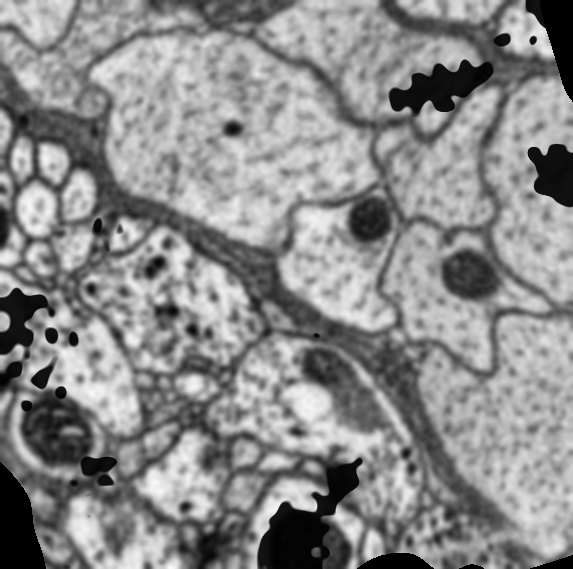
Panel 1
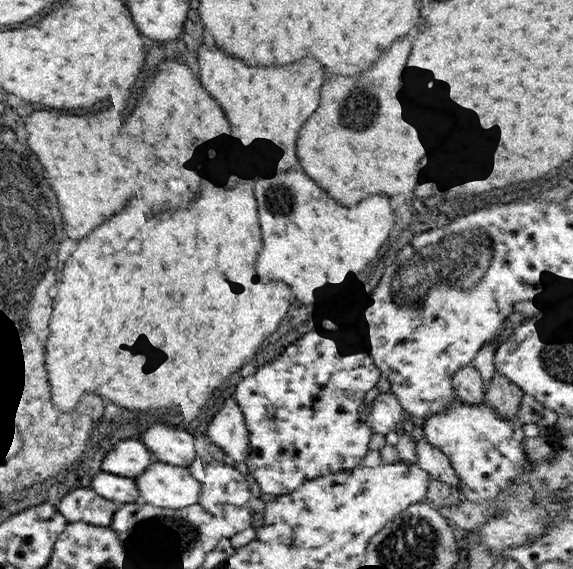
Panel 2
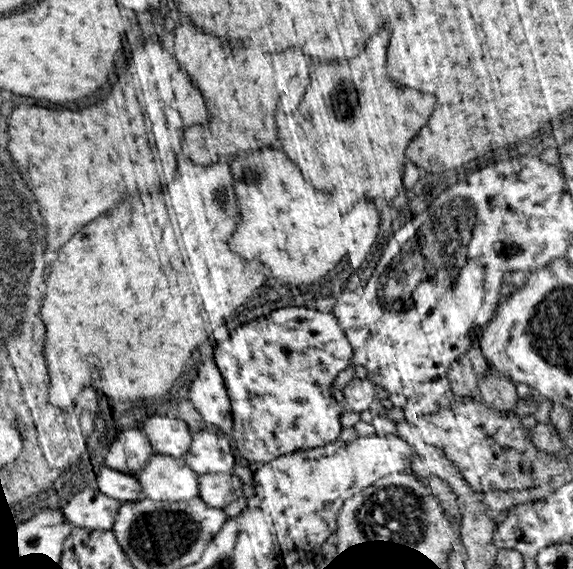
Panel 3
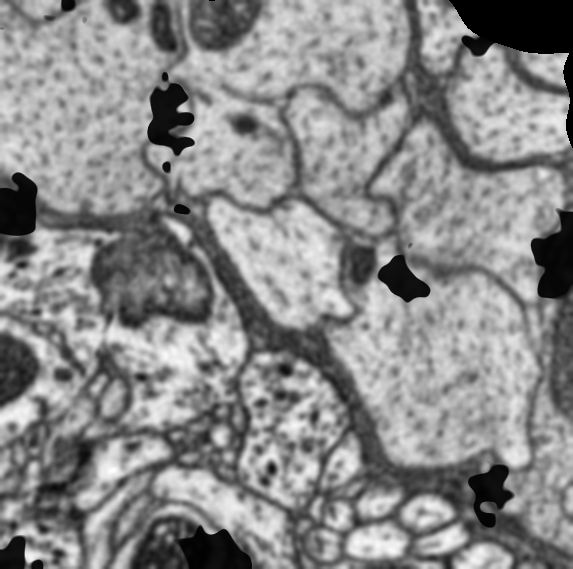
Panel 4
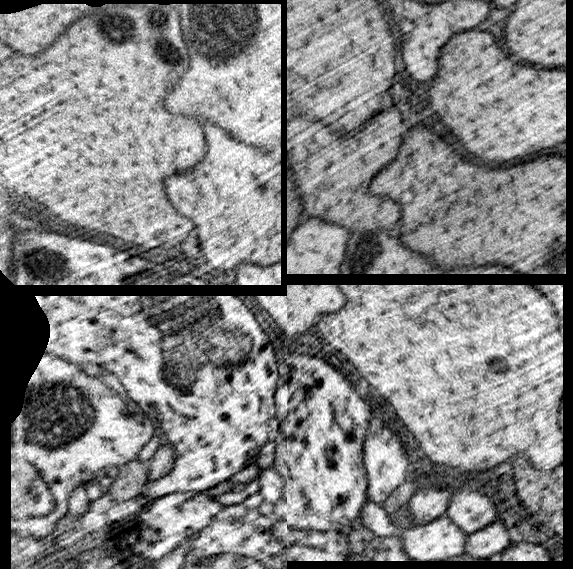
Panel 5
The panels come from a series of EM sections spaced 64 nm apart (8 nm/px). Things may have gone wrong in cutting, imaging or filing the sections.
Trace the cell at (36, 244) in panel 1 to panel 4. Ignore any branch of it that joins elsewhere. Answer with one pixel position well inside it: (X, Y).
(323, 545)

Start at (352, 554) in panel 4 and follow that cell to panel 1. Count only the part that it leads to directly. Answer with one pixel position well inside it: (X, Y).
(36, 210)

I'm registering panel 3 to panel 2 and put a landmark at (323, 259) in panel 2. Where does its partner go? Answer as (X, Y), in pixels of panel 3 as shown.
(299, 239)

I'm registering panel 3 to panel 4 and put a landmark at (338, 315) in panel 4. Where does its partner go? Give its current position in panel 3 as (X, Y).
(249, 261)

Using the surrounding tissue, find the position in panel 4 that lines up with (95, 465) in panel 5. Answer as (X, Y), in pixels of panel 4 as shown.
(23, 429)

